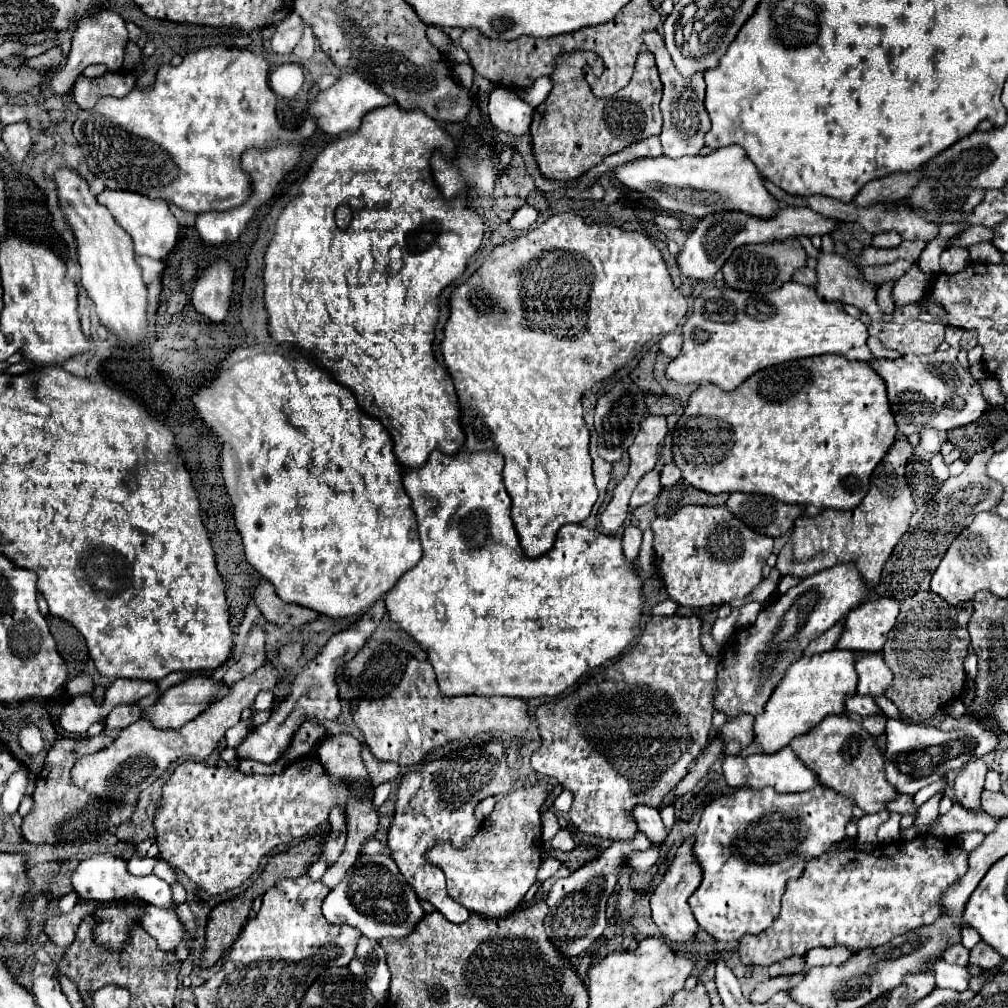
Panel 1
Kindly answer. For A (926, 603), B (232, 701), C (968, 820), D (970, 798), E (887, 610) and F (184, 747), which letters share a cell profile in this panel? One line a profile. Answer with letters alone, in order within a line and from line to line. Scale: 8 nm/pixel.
A
B F
C
D
E

